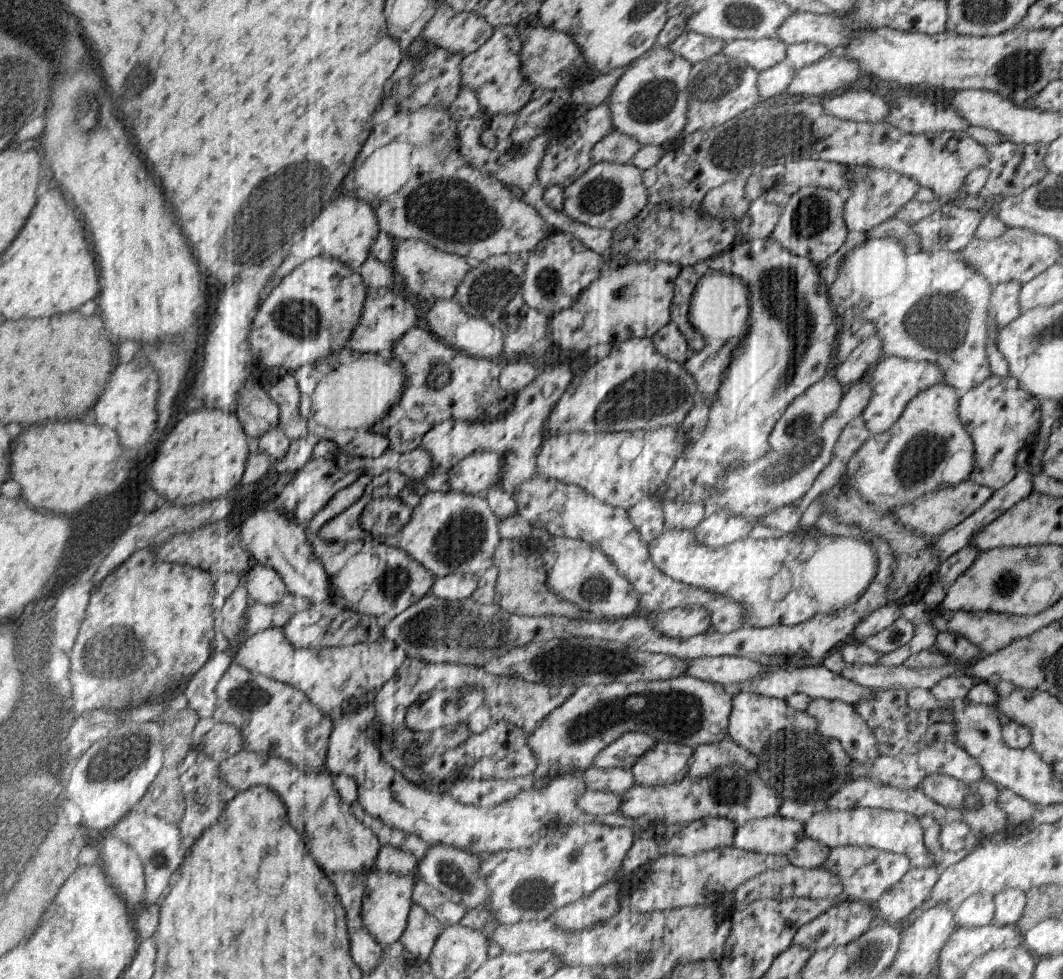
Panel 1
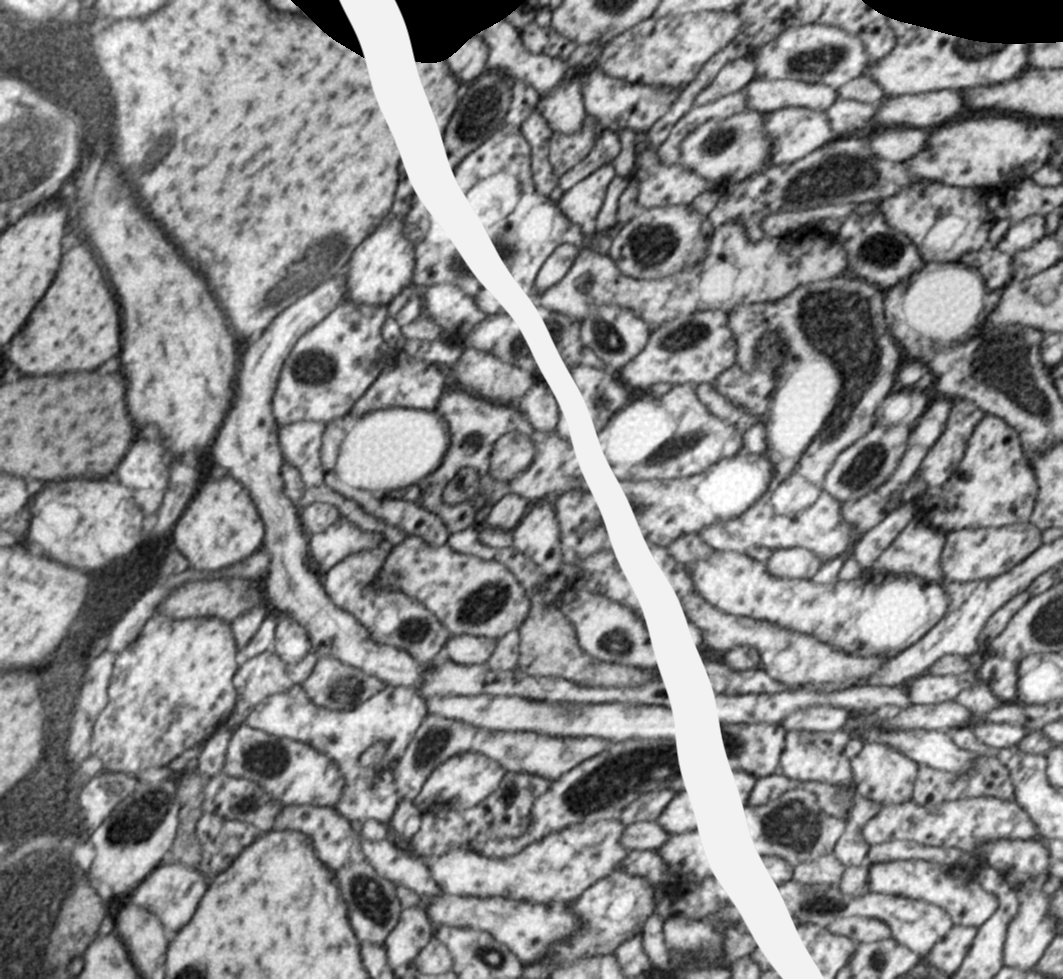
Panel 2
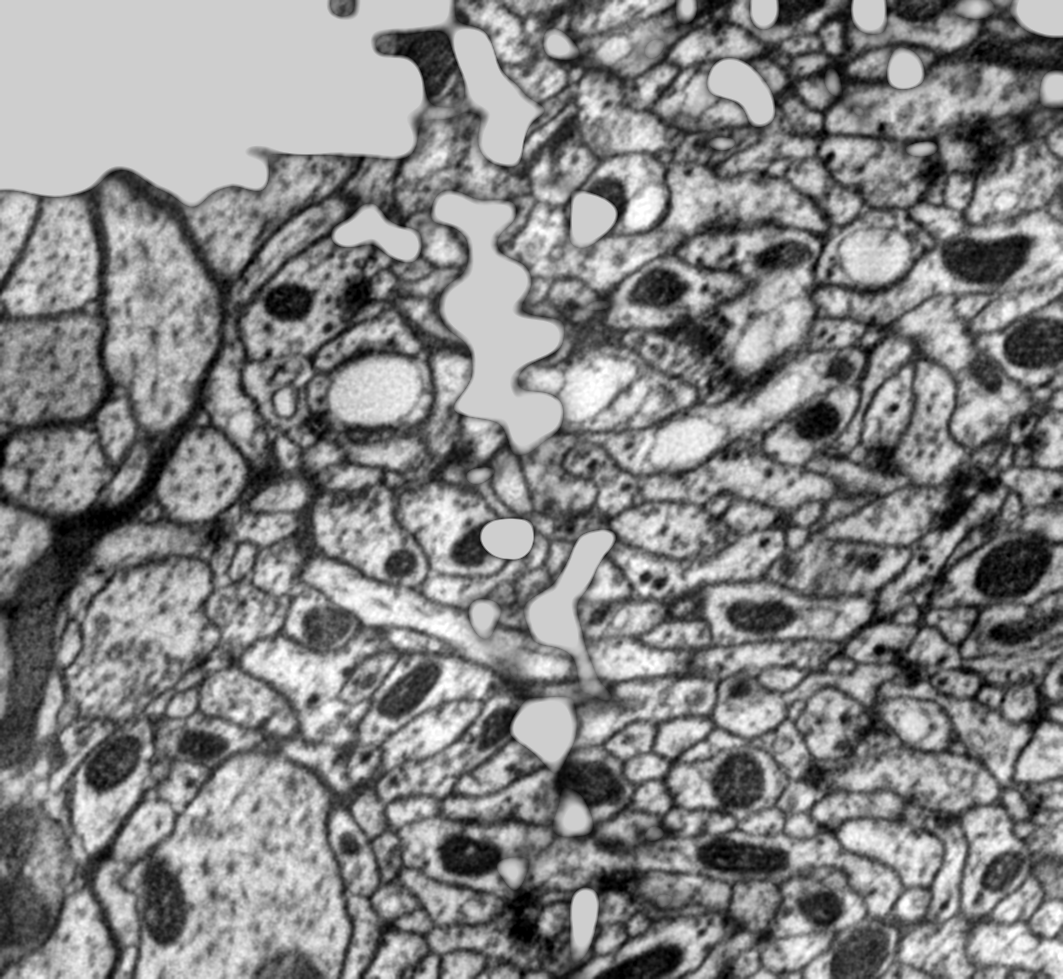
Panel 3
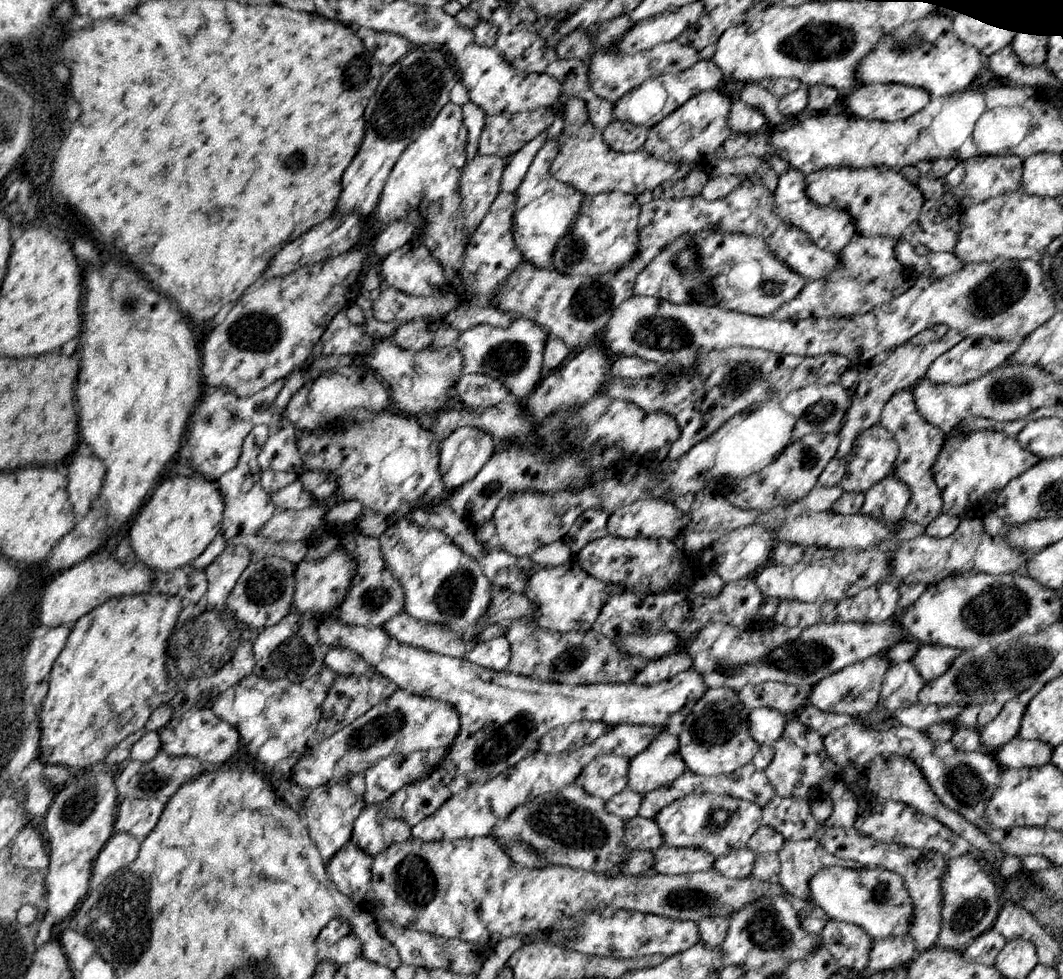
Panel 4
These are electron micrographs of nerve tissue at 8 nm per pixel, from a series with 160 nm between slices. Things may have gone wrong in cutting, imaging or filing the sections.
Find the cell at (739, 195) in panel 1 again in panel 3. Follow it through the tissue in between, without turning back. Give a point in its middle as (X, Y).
(775, 143)

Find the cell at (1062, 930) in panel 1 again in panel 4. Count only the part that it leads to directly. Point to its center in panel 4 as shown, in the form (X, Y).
(1019, 958)

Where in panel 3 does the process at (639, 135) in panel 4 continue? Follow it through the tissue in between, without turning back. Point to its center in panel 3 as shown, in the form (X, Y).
(642, 93)

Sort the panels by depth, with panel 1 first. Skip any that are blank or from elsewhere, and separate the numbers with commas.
1, 2, 3, 4

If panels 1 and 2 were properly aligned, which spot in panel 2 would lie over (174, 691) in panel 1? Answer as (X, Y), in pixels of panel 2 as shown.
(198, 747)

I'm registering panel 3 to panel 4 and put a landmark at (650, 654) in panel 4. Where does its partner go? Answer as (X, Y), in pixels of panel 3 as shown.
(679, 611)

